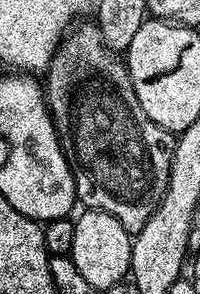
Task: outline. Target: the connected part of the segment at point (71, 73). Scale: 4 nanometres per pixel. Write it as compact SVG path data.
M81 20L61 37L47 69L43 70L42 88L48 114L52 117L68 166L72 169L77 202L88 209L114 215L127 233L135 235L159 207L167 191L174 137L150 120L146 111L142 111L134 95L128 66L116 57L119 56L102 39L100 28L91 20Z

